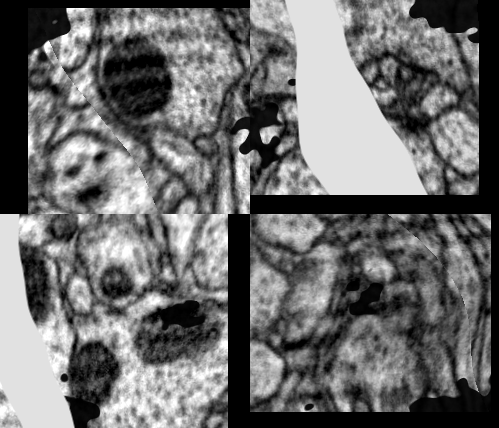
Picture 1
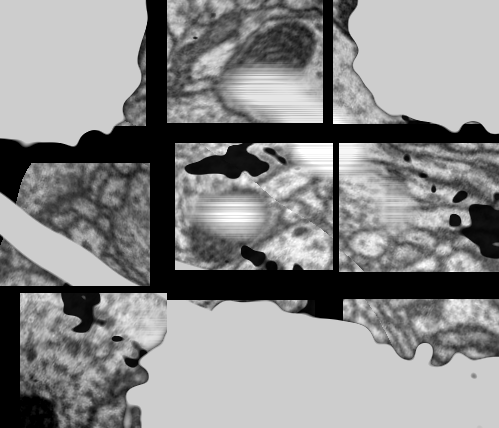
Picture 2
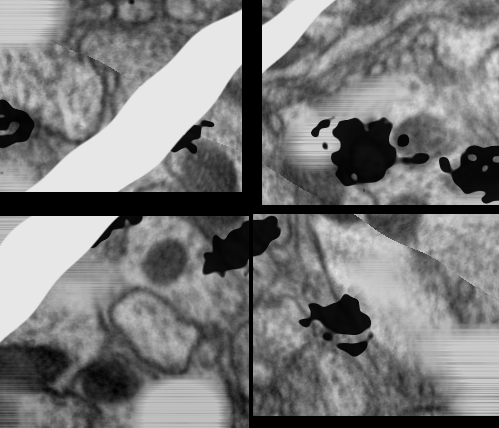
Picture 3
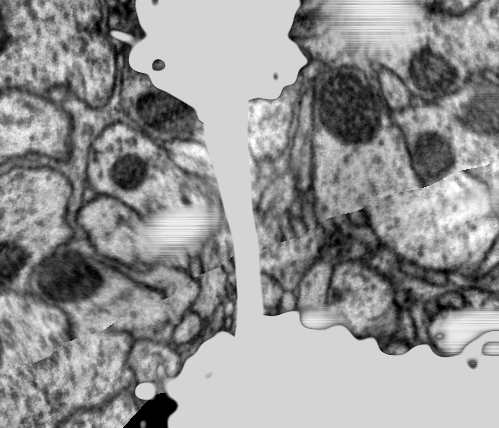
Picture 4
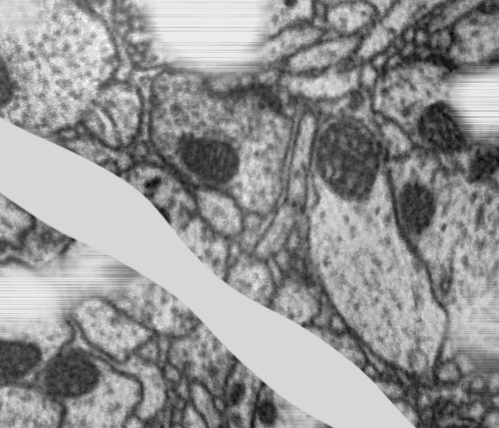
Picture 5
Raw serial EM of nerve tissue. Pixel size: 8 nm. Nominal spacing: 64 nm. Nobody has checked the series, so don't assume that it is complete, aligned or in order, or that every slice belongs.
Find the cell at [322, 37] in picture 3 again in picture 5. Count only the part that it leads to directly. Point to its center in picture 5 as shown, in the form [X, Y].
[351, 17]

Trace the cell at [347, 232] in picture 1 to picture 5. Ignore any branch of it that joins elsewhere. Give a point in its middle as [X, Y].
[151, 351]

